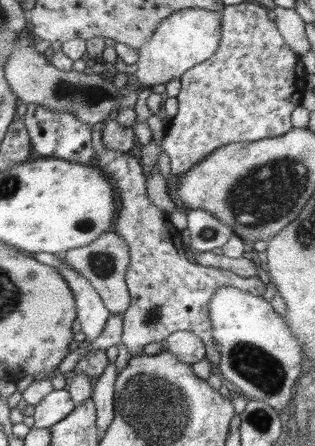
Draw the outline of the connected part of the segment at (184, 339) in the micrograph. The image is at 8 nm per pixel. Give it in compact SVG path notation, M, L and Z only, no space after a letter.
M177 330L164 340L167 352L181 362L191 365L206 356L206 346L201 338L187 330Z

